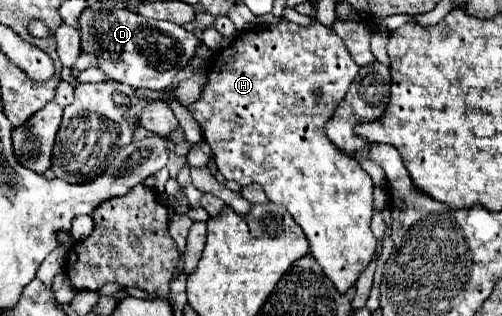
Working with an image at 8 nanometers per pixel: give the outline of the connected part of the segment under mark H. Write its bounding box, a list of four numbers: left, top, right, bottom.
[188,19,378,293]

